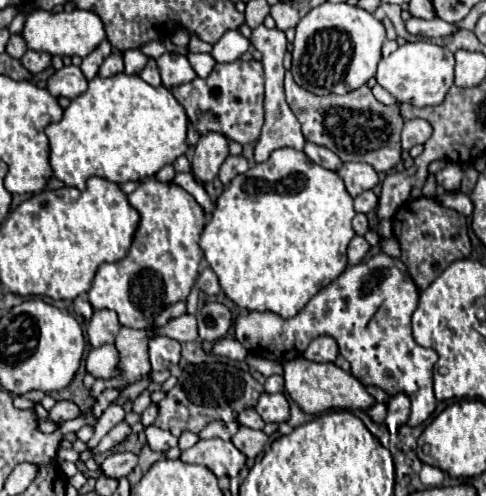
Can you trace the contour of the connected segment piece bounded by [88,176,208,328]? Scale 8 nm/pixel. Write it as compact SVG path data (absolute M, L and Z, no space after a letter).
M154 176L142 178L128 202L140 214L130 250L122 260L98 268L88 296L96 310L116 310L122 326L146 328L164 308L186 300L190 294L204 258L198 238L208 214L184 188L174 182L160 182Z

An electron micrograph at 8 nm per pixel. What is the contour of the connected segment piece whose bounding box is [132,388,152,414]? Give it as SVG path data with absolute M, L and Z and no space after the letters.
M146 388L146 390L144 390L144 392L142 392L142 394L140 394L140 396L138 396L134 402L132 402L132 406L134 406L134 412L142 414L142 412L144 412L144 410L146 410L146 408L152 404L152 398L150 398L150 394L152 394L152 392Z

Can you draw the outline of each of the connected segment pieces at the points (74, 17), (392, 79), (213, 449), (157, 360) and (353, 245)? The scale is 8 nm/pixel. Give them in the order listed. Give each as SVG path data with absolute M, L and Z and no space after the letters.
M74 8L70 12L58 12L58 14L48 12L48 10L36 10L26 18L22 38L26 40L28 48L38 50L38 52L48 52L48 54L58 54L58 56L76 54L84 58L100 46L100 42L106 38L106 32L104 32L104 22L100 20L100 16L88 10Z
M426 40L406 42L396 52L380 60L376 80L398 102L408 102L412 106L436 106L454 84L454 54L448 52L448 48Z
M222 438L200 440L192 448L184 450L180 460L188 464L202 464L210 468L216 476L230 476L230 478L236 478L246 464L246 456L230 440L226 442Z
M156 336L150 342L150 364L154 372L168 370L180 360L180 342L168 336Z
M354 236L354 238L350 240L350 244L348 244L348 264L350 264L350 266L352 266L352 264L358 264L358 262L366 256L368 250L370 250L370 244L366 242L366 238Z

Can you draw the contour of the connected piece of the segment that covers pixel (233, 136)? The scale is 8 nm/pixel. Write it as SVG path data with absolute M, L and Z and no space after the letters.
M236 60L232 64L216 64L208 78L196 78L188 84L172 88L174 98L182 104L188 118L200 134L220 132L238 144L256 142L264 124L264 68L262 62Z

